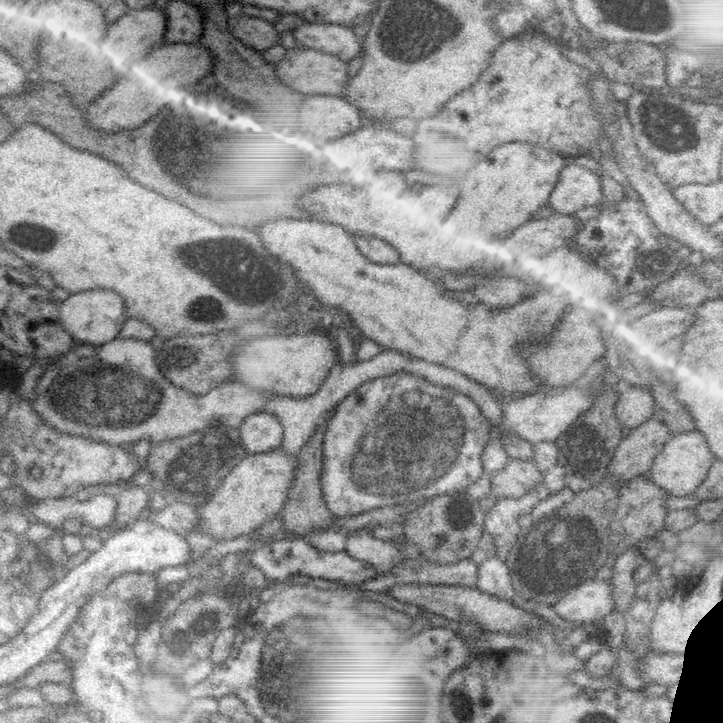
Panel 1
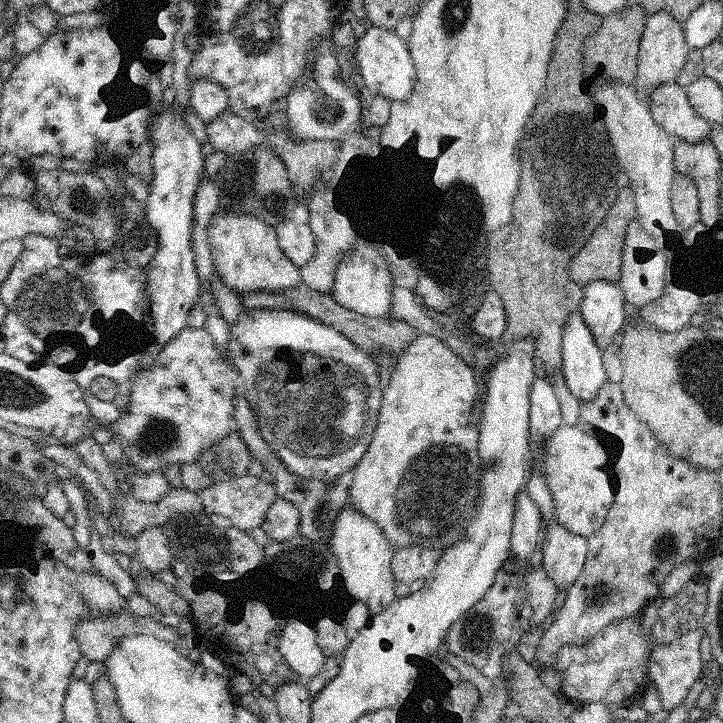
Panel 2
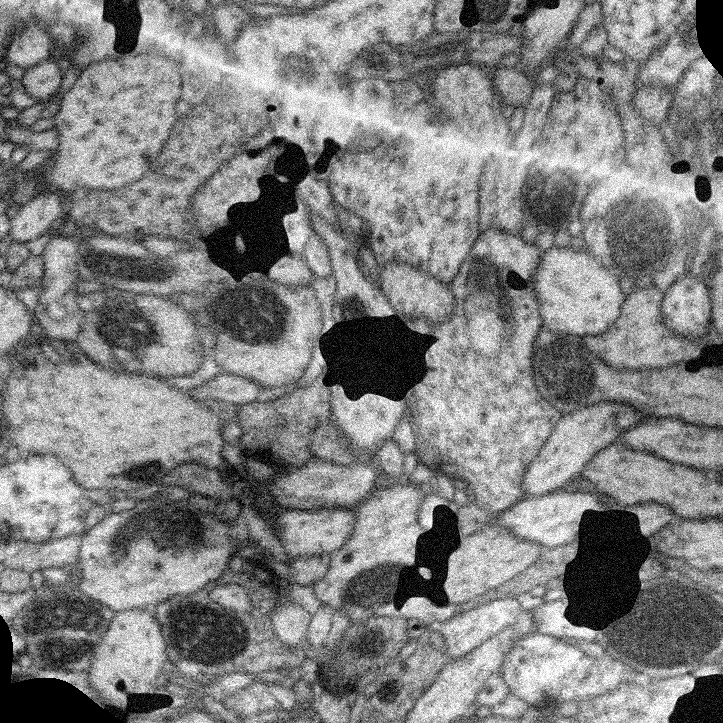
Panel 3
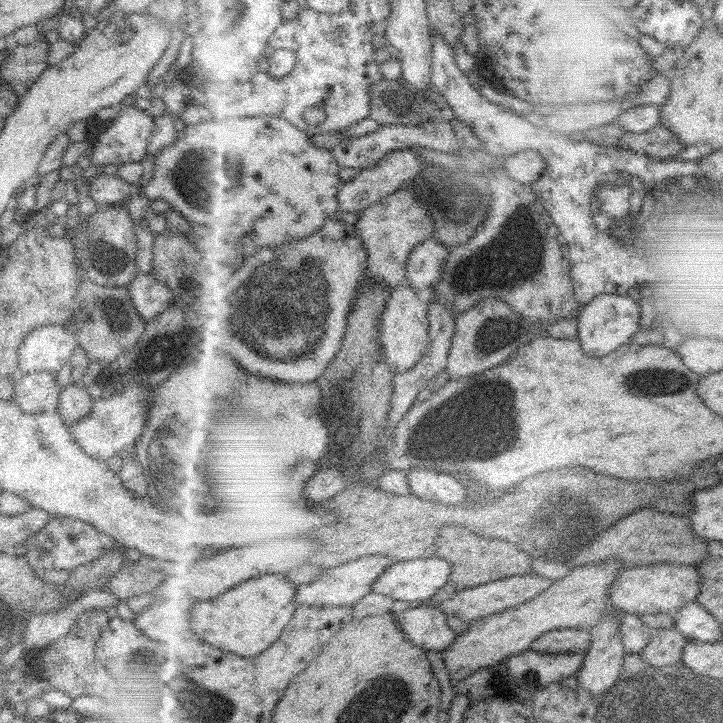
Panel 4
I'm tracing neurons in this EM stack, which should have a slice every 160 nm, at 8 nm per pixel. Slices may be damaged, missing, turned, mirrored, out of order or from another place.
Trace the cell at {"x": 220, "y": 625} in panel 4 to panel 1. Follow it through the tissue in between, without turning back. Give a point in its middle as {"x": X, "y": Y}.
{"x": 505, "y": 187}

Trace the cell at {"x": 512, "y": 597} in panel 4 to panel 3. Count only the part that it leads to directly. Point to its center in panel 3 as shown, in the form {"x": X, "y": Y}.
{"x": 464, "y": 633}

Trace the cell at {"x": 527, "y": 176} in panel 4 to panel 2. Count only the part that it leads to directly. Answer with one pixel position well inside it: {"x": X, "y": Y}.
{"x": 208, "y": 98}

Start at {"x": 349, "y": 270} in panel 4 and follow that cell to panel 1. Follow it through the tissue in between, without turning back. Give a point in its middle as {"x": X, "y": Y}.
{"x": 400, "y": 439}

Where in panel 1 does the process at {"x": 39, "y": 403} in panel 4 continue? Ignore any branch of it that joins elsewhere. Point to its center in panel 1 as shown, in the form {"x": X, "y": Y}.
{"x": 634, "y": 454}

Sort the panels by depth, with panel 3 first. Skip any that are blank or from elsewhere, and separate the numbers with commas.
3, 1, 2, 4

